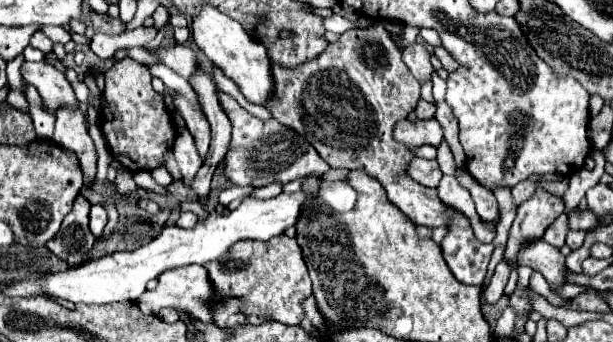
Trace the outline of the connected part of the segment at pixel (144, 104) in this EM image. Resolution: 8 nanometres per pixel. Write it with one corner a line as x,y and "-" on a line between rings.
125,57
107,71
107,101
101,109
101,129
109,143
113,159
119,161
131,173
155,171
165,165
165,155
173,151
177,129
171,121
171,113
163,101
163,95
151,87
149,71

